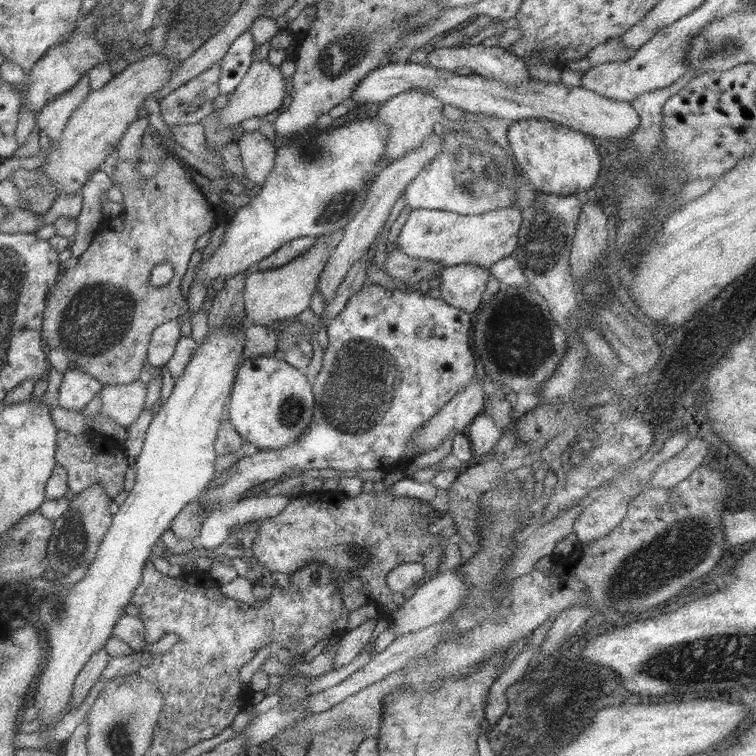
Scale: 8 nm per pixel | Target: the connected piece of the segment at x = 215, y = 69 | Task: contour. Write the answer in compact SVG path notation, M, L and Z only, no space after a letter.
M219 62L165 94L159 101L161 118L165 124L179 126L199 123L201 118L210 114L214 110L213 99L219 94L217 73L221 73Z

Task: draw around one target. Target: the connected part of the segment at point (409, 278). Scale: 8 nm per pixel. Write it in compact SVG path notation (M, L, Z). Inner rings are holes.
M394 243L393 250L391 250L391 252L387 254L387 258L385 258L385 264L383 264L382 270L387 276L393 278L393 280L401 282L401 284L413 285L416 287L416 283L421 280L429 281L431 279L437 279L440 276L443 268L444 266L441 264L436 264L433 261L419 260L407 257L401 250L397 250L395 248Z

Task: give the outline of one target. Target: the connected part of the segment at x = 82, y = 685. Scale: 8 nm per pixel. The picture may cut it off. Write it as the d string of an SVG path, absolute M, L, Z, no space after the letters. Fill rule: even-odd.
M105 644L101 648L97 648L93 654L89 654L83 668L75 677L72 697L70 698L70 710L73 711L83 702L91 687L99 680L99 674L103 672L103 668L110 658L105 650Z

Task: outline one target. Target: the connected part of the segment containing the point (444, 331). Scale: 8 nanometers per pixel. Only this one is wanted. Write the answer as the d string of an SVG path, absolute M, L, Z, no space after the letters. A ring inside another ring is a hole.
M370 285L367 286L367 288L361 288L358 292L355 292L355 294L351 294L349 300L347 300L345 306L341 309L341 312L336 314L330 321L328 321L328 324L326 324L328 345L323 351L321 368L316 377L311 379L315 404L313 406L313 414L311 416L310 424L305 428L303 434L299 434L291 444L285 444L284 448L257 450L250 456L248 455L239 458L227 468L225 473L219 473L215 479L211 479L210 484L206 487L206 490L204 490L206 493L206 509L251 494L254 488L260 486L260 484L264 483L266 480L281 479L287 474L291 474L291 468L295 468L295 470L333 468L333 470L337 471L380 470L383 472L389 472L396 470L398 465L401 465L402 463L408 464L417 455L415 454L416 448L407 443L407 440L411 438L411 434L419 430L421 424L423 424L425 420L429 420L429 418L431 418L441 406L443 406L452 396L457 394L457 391L463 390L465 385L469 384L469 381L474 378L473 366L475 366L475 356L473 355L473 350L471 350L470 344L470 318L471 315L469 315L468 312L447 304L440 297L431 298L428 294L420 293L414 289L409 290L409 292L399 292L399 290L396 289L386 290L381 286Z

